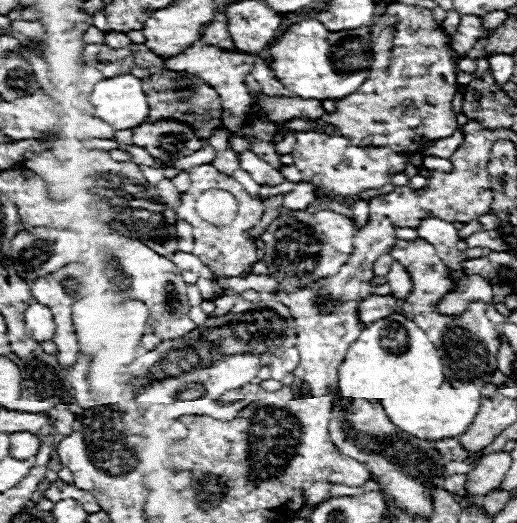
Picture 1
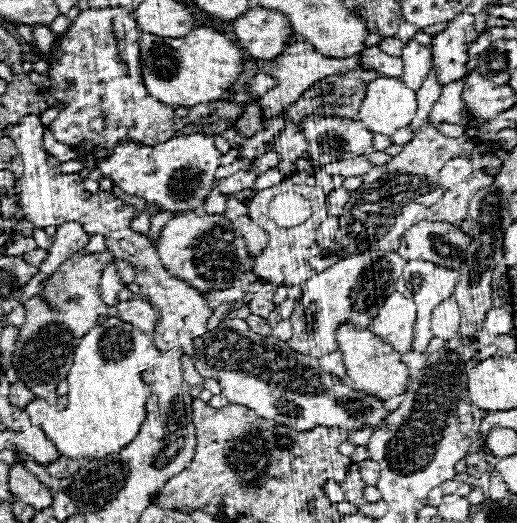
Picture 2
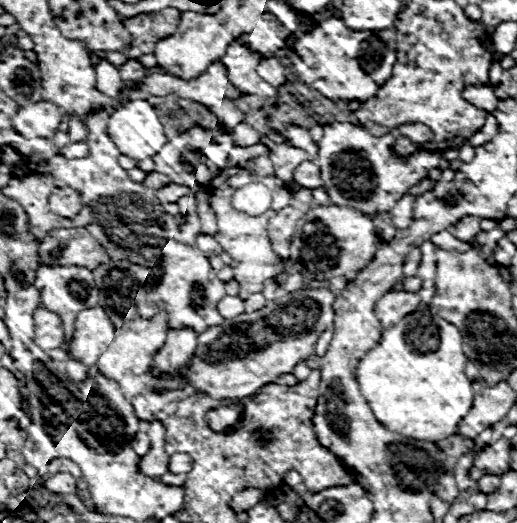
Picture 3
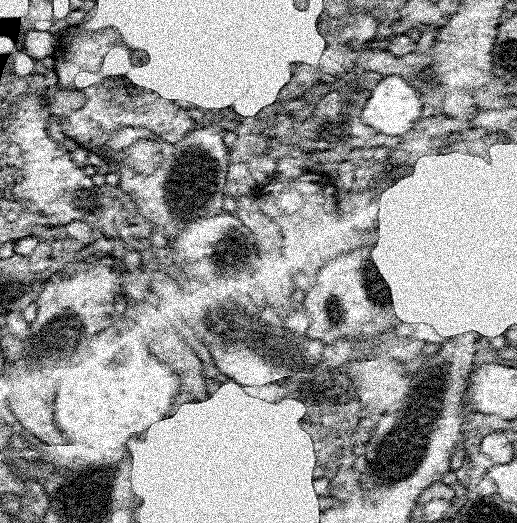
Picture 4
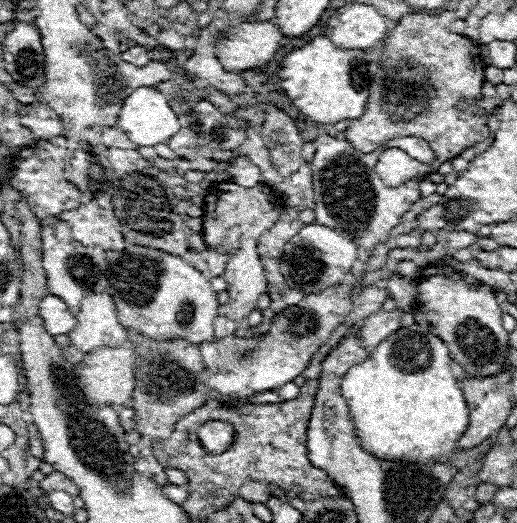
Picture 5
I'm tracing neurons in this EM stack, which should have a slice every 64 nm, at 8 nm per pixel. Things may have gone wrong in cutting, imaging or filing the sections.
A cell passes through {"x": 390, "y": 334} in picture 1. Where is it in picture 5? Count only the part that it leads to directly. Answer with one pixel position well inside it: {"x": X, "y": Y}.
{"x": 407, "y": 405}

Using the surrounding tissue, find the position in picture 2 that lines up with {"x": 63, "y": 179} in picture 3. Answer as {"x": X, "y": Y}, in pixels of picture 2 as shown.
{"x": 459, "y": 156}

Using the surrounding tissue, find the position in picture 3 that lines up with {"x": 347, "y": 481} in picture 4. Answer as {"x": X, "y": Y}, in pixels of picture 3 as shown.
{"x": 155, "y": 455}

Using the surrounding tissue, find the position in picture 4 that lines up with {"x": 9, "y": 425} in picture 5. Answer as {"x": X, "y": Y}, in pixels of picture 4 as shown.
{"x": 485, "y": 435}

